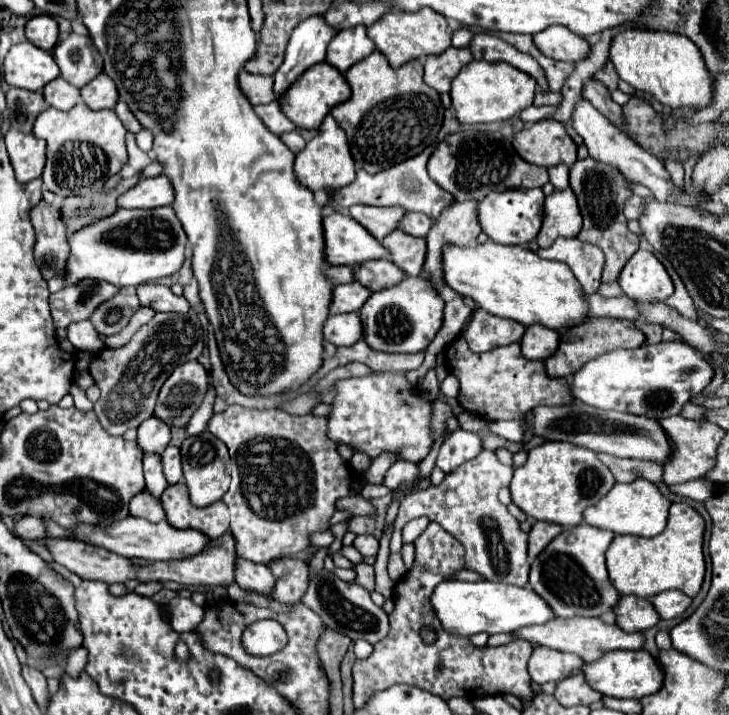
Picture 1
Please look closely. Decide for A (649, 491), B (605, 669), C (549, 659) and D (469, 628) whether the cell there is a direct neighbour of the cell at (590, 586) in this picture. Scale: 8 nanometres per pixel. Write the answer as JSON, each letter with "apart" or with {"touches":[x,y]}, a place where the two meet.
{"A":{"touches":[599,527]},"B":"apart","C":"apart","D":{"touches":[542,598]}}

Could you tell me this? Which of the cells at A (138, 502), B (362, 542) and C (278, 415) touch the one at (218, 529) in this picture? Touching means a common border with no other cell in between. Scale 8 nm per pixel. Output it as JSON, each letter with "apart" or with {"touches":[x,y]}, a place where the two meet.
{"A":{"touches":[163,509]},"B":"apart","C":{"touches":[229,513]}}

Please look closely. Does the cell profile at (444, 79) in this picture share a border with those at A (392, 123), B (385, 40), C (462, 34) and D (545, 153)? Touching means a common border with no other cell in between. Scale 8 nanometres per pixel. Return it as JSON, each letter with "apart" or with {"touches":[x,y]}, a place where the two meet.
{"A":{"touches":[425,81]},"B":{"touches":[436,54]},"C":{"touches":[459,47]},"D":"apart"}

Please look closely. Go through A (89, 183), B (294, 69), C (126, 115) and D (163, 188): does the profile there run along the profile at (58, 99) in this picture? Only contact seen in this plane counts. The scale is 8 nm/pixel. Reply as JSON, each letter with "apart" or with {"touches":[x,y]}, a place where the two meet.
{"A":{"touches":[64,110]},"B":"apart","C":"apart","D":"apart"}

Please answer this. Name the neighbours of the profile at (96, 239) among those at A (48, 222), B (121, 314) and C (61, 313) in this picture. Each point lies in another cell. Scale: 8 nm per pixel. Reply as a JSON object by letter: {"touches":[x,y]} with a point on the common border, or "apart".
{"A":{"touches":[66,261]},"B":{"touches":[128,286]},"C":{"touches":[87,279]}}

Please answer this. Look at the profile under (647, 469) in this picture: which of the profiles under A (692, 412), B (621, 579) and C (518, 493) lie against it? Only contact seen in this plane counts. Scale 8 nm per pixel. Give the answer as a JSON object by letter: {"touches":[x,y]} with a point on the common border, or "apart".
{"A":"apart","B":"apart","C":{"touches":[605,466]}}

